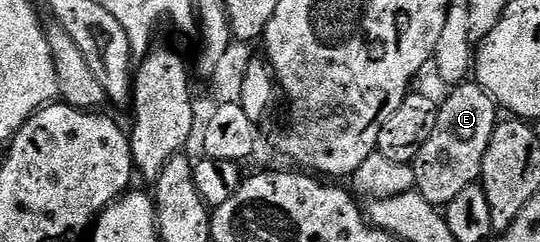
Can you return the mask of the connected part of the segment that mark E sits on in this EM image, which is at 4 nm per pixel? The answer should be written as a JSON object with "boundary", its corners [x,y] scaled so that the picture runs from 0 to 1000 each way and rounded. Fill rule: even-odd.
{"boundary":[[[854,343],[831,384],[837,388],[822,421],[819,413],[813,421],[804,541],[796,541],[796,574],[789,574],[789,591],[781,591],[781,607],[770,620],[767,661],[761,669],[765,715],[770,727],[769,789],[791,822],[798,847],[809,855],[826,851],[830,831],[841,822],[867,760],[887,752],[900,607],[907,607],[907,574],[922,512],[922,479],[919,483],[922,438],[889,347]]]}

